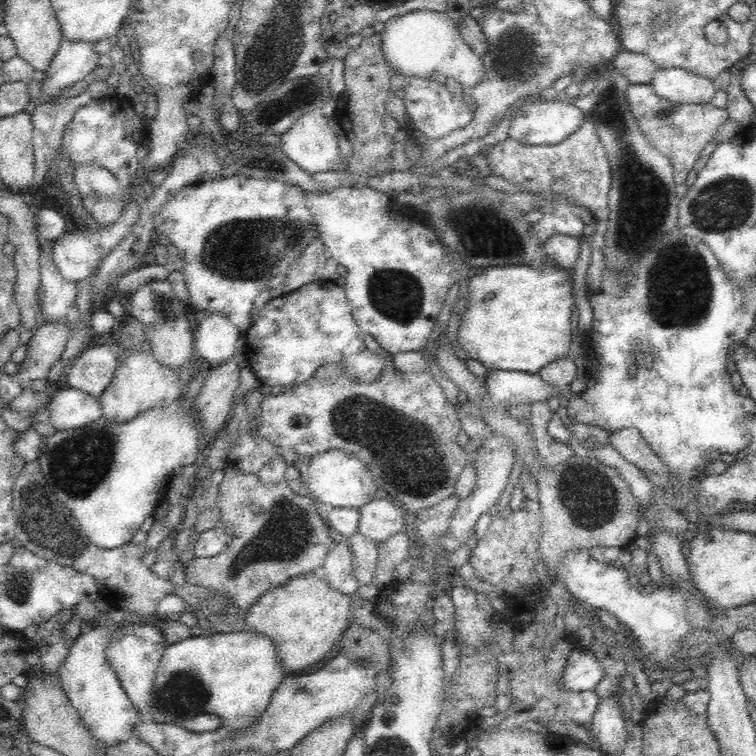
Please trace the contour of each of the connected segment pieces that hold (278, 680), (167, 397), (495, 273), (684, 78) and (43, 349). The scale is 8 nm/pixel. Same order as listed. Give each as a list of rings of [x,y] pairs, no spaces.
[[[242,631],[194,636],[166,648],[146,710],[136,710],[144,723],[182,725],[199,715],[216,715],[228,731],[241,733],[260,718],[286,676],[274,643],[260,634]]]
[[[143,332],[114,333],[113,337],[114,340],[120,340],[118,345],[125,350],[125,358],[120,362],[110,386],[98,398],[102,409],[101,416],[104,419],[118,423],[128,422],[148,409],[168,406],[181,399],[184,386],[180,383],[178,372],[160,364],[154,358]]]
[[[553,264],[544,268],[486,268],[470,278],[468,309],[459,320],[457,341],[469,358],[482,362],[490,371],[538,373],[549,362],[568,355],[574,289],[569,272]]]
[[[680,68],[656,69],[650,85],[666,100],[692,106],[710,103],[717,91],[710,79]]]
[[[59,322],[40,323],[32,330],[26,357],[19,364],[17,372],[22,383],[28,386],[33,380],[47,378],[52,364],[61,358],[72,331],[72,328]]]

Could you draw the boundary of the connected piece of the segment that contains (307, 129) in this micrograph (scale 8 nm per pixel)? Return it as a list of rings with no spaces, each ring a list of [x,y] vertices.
[[[320,109],[302,114],[302,117],[292,124],[292,128],[280,135],[280,138],[280,145],[286,157],[310,175],[328,170],[335,171],[344,163],[338,144],[339,139],[328,126],[328,118],[322,116]]]

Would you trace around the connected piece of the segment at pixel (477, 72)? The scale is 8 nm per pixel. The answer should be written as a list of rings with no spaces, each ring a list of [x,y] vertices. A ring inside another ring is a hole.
[[[407,12],[385,23],[381,35],[384,58],[399,74],[430,78],[436,72],[465,90],[484,80],[486,69],[480,56],[464,42],[457,22],[445,12]]]

